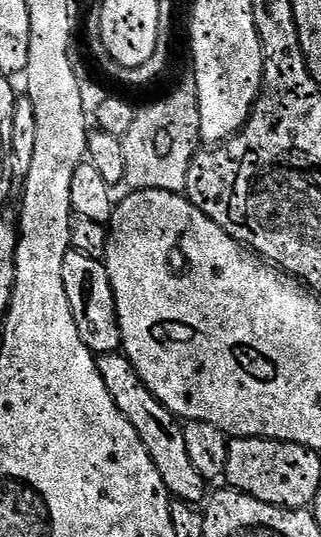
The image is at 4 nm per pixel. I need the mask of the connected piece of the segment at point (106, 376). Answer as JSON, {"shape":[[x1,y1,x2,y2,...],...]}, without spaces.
{"shape":[[124,353,103,354,97,358,99,376,103,376,103,384,107,384,107,392,117,401,117,407,127,416,127,420,139,432,155,468,159,468,159,476,163,476,163,484,169,489,174,499,182,502,201,504,207,498,207,479,195,472,195,464,191,464,191,456,187,456,187,440,182,423,177,415,171,413,162,402,143,384,143,380,125,357]]}

